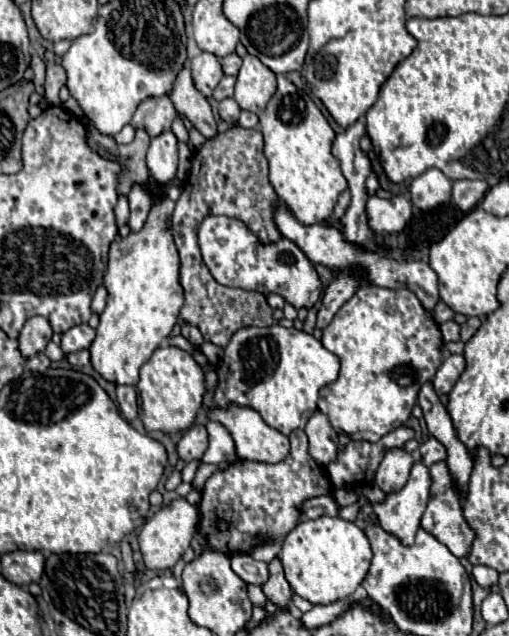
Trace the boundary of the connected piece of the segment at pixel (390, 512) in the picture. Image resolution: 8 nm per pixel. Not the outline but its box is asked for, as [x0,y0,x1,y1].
[373,461,429,545]

